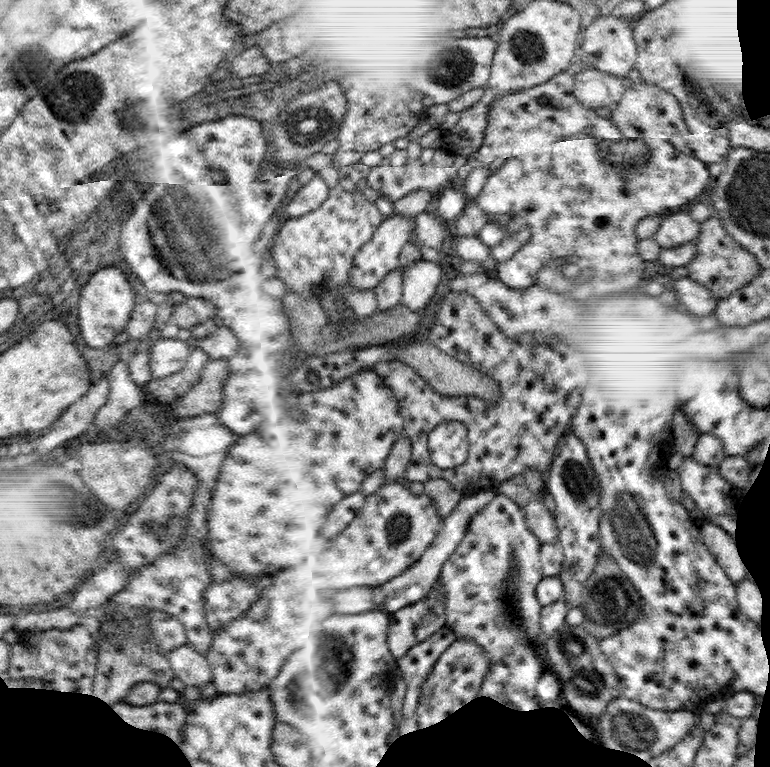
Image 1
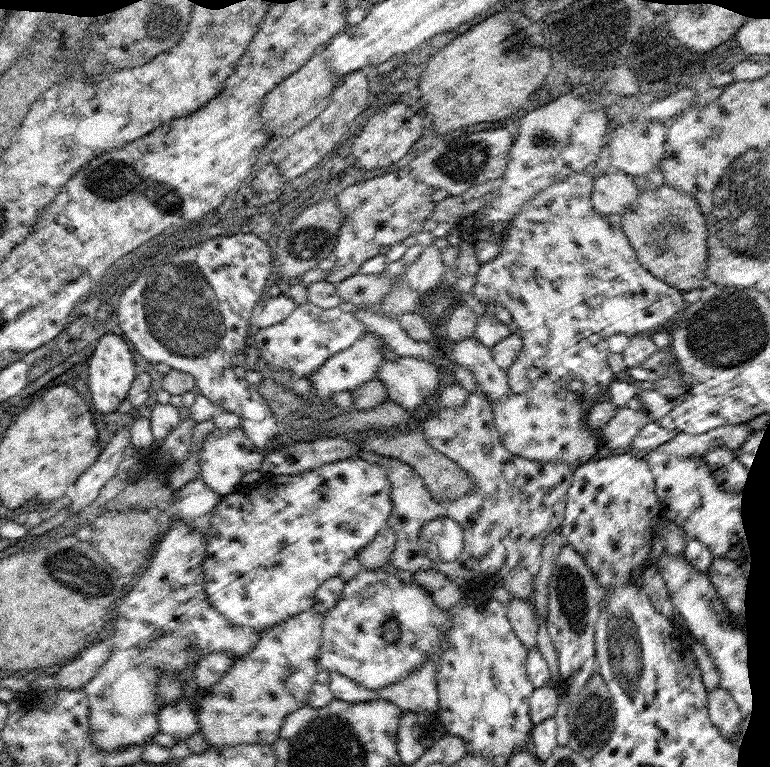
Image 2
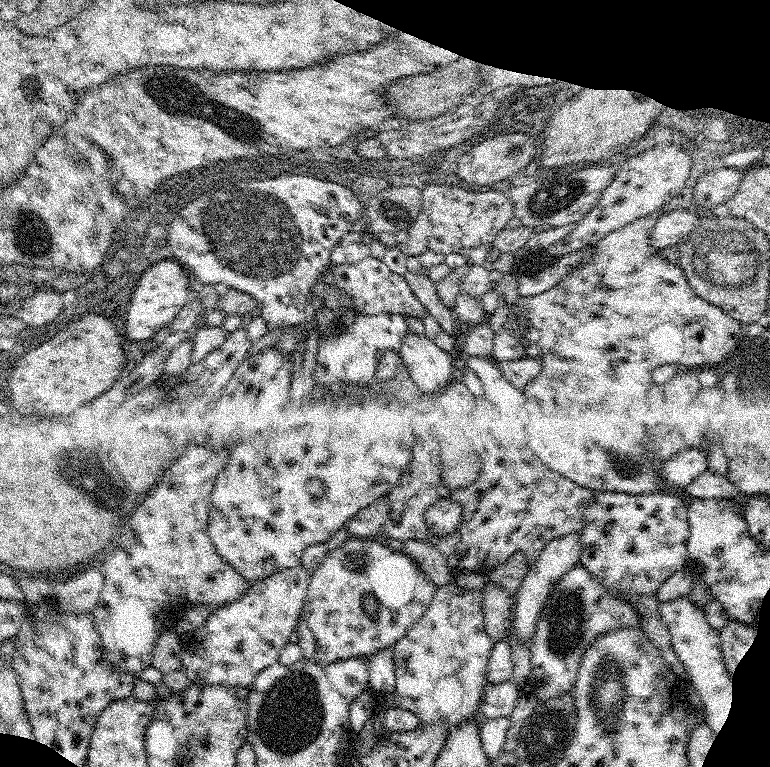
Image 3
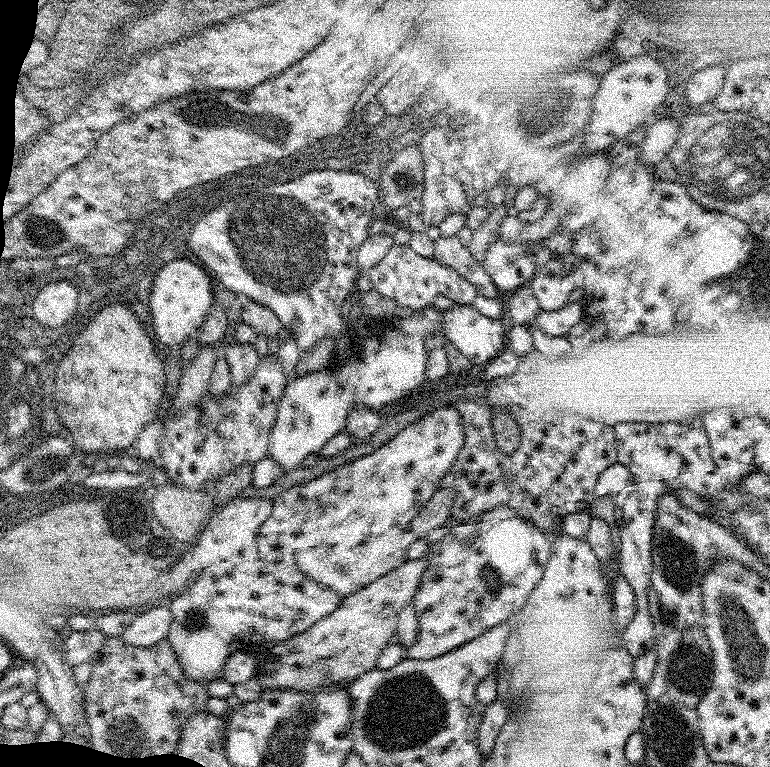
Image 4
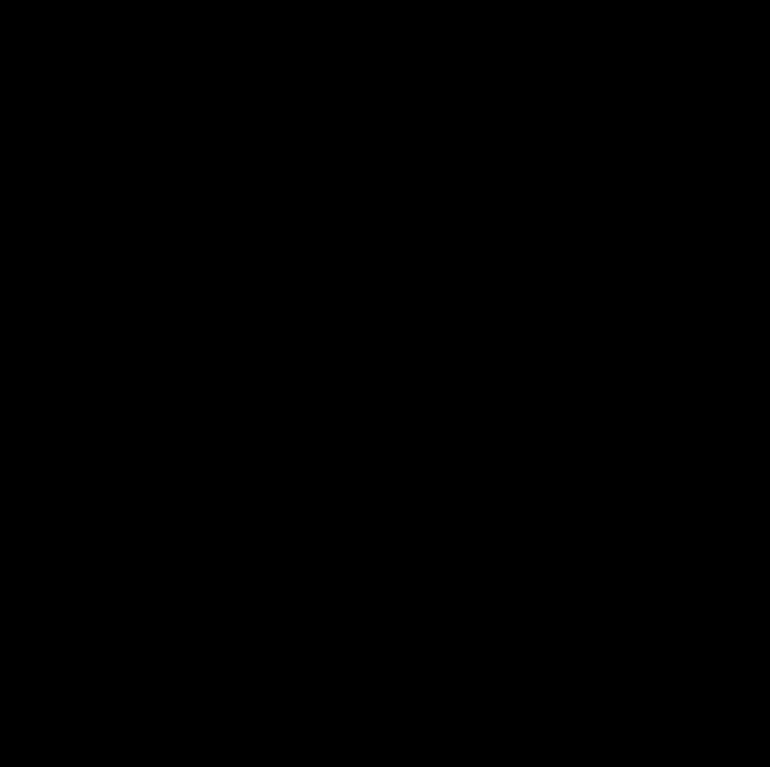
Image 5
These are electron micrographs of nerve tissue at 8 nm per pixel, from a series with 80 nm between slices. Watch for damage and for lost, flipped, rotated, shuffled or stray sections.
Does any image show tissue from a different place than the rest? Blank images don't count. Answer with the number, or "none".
none

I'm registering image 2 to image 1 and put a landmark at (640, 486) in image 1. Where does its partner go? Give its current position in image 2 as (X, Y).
(628, 590)

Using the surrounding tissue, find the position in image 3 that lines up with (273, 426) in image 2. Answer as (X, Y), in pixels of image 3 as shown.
(311, 367)

